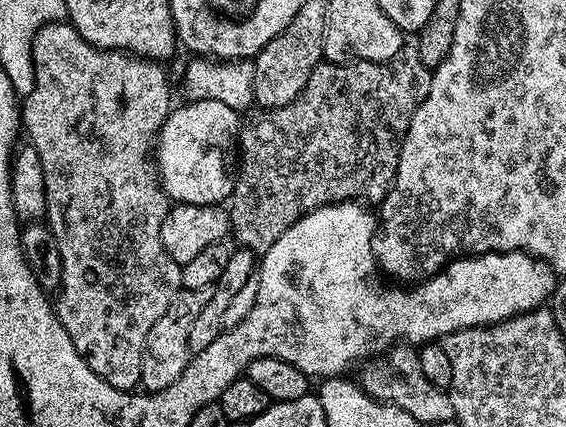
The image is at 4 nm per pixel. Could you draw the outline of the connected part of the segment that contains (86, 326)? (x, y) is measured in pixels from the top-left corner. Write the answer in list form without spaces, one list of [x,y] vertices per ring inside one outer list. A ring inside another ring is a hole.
[[[68,21],[49,22],[43,28],[39,28],[39,32],[33,37],[33,87],[29,94],[24,95],[21,107],[21,125],[24,133],[29,133],[29,142],[33,145],[33,150],[37,153],[35,157],[36,165],[43,168],[43,184],[45,185],[45,217],[44,221],[49,222],[49,230],[53,233],[53,242],[57,245],[57,254],[61,257],[61,291],[58,292],[57,298],[55,294],[55,309],[57,318],[63,324],[63,328],[67,328],[67,336],[71,336],[71,344],[75,344],[75,348],[79,352],[79,356],[83,356],[83,360],[91,368],[91,372],[95,372],[103,380],[107,380],[107,384],[111,384],[116,390],[132,391],[141,380],[141,357],[143,356],[143,344],[147,340],[147,332],[151,332],[151,324],[155,324],[155,320],[159,320],[159,316],[163,316],[163,312],[167,312],[167,304],[171,304],[171,300],[177,295],[181,289],[181,268],[182,263],[171,260],[171,256],[167,256],[167,252],[161,243],[161,229],[164,226],[164,220],[169,211],[171,200],[165,194],[165,189],[161,186],[161,179],[157,176],[157,167],[154,165],[154,150],[157,140],[157,134],[161,130],[161,125],[167,120],[171,103],[169,103],[169,82],[165,79],[165,70],[160,61],[150,60],[148,58],[139,58],[135,54],[127,54],[119,50],[101,50],[97,46],[93,46],[87,40],[83,40],[83,36],[79,36],[79,32]]]

